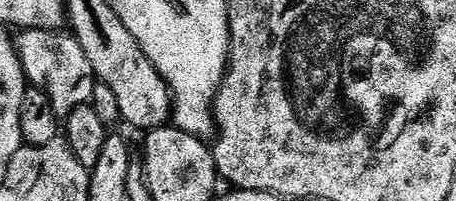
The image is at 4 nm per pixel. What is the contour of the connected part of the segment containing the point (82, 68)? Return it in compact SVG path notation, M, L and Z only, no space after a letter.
M54 28L51 30L26 30L16 39L16 47L21 55L21 66L25 69L26 79L36 89L44 90L45 95L51 100L59 116L67 116L71 112L75 112L80 106L92 103L93 89L99 83L96 75L93 74L91 61L87 58L87 53L83 50L80 44L72 33L60 34L60 29Z

